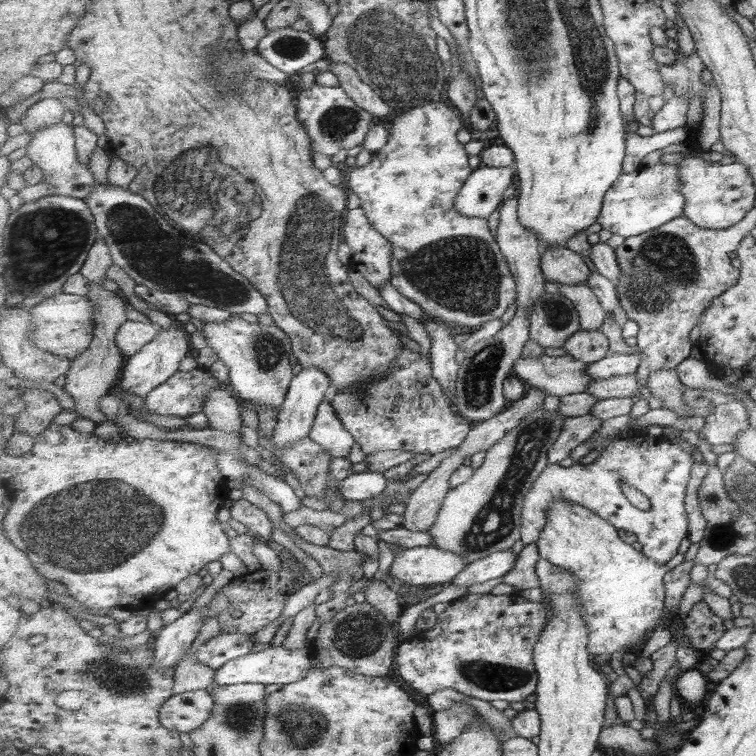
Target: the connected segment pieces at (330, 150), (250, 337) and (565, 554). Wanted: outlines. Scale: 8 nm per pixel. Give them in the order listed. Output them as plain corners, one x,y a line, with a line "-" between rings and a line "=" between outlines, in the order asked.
315,84
309,90
297,94
298,117
308,130
309,138
312,139
312,150
316,154
328,157
335,156
341,150
348,150
361,146
371,123
377,121
377,117
368,110
361,108
339,86
319,86
=
233,315
225,322
199,322
197,325
208,346
216,351
218,358
229,368
230,389
235,390
246,403
251,402
252,408
267,405
279,412
295,377
292,338
276,324
267,326
247,322
239,315
=
569,500
553,502
553,506
547,514
546,526
536,544
541,559
571,571
580,580
577,596
586,610
583,618
589,626
589,652
596,656
613,654
613,652
623,649
625,662
628,663
632,658
639,657
639,650
644,644
645,636
651,632
651,628
662,624
661,614
667,608
664,578
670,569
665,564
654,562
645,556
642,550
637,550
631,544
627,544
625,540
621,540
619,529
612,523
588,510
587,507
569,502

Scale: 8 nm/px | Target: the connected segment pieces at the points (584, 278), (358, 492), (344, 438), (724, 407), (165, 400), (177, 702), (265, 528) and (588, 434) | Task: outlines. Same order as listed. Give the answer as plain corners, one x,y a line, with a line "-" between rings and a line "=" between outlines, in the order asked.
565,245
546,246
542,256
542,271
547,281
565,286
587,284
592,273
583,257
=
366,470
363,473
351,473
341,481
341,495
345,500
365,501
381,496
387,490
388,480
383,473
=
332,385
325,390
325,398
319,406
313,430
308,437
324,446
332,456
345,458
351,454
351,446
355,444
356,440
345,428
336,408
331,404
336,391
=
743,401
719,405
706,416
705,426
700,432
711,445
733,444
742,430
749,428
748,408
=
197,367
189,372
179,371
165,384
158,386
144,398
144,407
155,414
163,414
163,416
175,415
186,419
204,409
204,402
209,392
223,388
225,388
223,382
215,379
213,374
209,373
206,368
=
207,689
173,695
160,708
161,724
169,730
189,734
209,720
215,703
=
245,498
232,504
231,516
235,521
245,524
251,534
267,544
276,544
271,539
271,533
275,530
274,524
267,516
265,510
248,502
=
591,414
585,416
568,416
565,418
564,429
555,445
548,452
548,461
552,465
558,465
571,456
580,444
590,440
597,429
601,426
602,420

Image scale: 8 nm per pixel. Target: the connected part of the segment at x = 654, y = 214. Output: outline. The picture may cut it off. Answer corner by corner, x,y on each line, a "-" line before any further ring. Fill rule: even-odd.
658,162
652,167
642,166
631,174
622,174
605,195
598,223
603,230
625,239
655,230
684,216
686,197
680,190
681,187
680,166
677,164

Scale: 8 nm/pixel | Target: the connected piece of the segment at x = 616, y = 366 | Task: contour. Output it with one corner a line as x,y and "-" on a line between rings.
640,349
631,354
609,354
597,362
588,363
588,374
595,381
619,375
635,374
640,365

